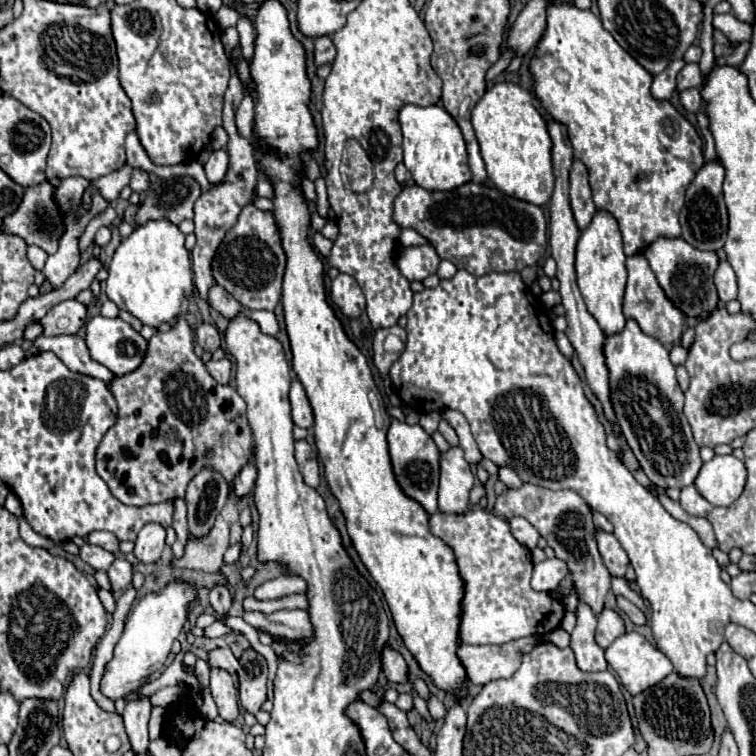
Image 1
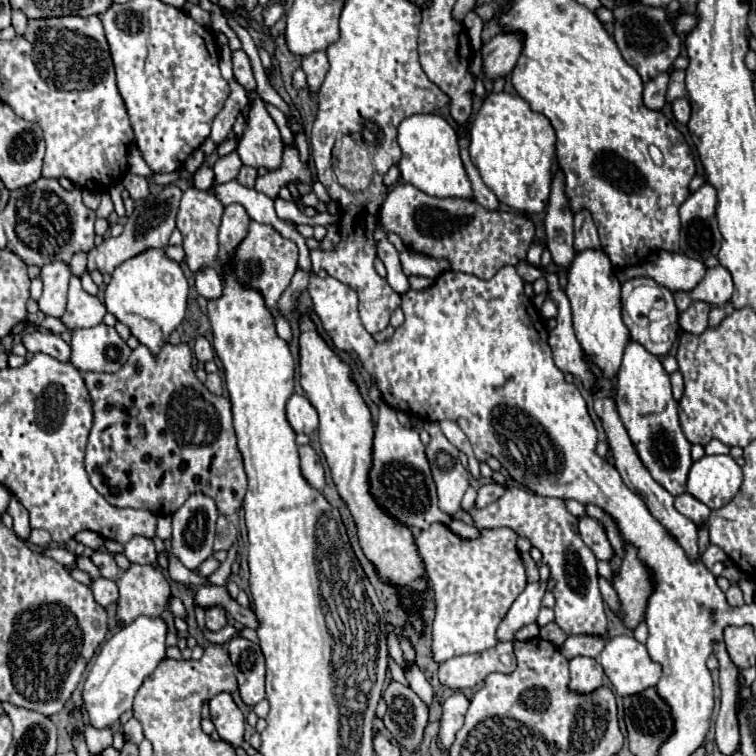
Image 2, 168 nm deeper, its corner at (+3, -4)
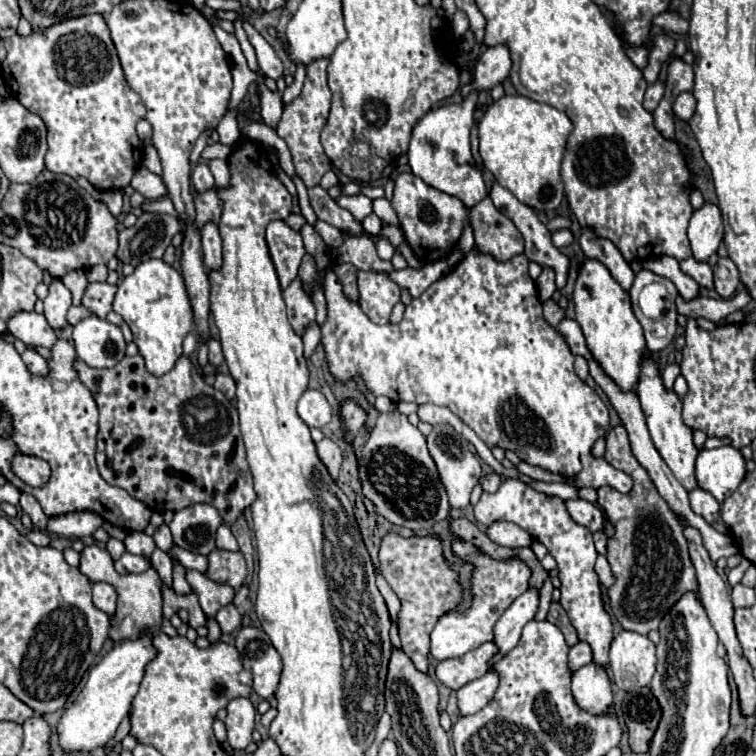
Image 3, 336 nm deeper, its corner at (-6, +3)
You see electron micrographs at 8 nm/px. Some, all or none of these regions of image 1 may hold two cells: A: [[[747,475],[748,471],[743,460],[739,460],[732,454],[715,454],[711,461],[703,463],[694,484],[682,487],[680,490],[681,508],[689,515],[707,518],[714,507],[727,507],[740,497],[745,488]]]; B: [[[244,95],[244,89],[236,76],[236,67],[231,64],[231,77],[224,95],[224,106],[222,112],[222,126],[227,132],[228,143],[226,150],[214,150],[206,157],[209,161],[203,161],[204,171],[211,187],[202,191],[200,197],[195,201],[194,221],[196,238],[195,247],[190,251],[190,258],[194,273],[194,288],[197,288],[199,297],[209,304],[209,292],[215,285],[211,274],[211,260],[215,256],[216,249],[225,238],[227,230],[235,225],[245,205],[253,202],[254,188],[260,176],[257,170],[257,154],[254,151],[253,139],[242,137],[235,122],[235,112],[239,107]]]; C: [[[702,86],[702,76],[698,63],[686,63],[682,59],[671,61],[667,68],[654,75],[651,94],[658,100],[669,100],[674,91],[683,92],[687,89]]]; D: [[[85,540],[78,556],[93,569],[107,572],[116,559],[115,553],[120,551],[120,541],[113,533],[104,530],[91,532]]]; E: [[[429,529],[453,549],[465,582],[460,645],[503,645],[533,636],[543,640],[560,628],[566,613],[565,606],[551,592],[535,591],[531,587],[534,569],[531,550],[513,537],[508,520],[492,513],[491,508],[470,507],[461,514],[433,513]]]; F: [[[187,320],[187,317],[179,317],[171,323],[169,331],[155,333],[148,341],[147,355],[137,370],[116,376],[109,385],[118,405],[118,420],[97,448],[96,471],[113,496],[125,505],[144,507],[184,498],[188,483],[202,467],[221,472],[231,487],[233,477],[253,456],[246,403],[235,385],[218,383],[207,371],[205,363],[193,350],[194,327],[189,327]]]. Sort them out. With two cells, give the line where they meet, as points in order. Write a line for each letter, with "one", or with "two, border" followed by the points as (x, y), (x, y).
A: two, border (694, 484), (703, 495), (714, 506)
B: two, border (226, 150), (226, 171), (220, 180), (212, 184)
C: two, border (686, 63), (675, 77), (676, 90)
D: two, border (86, 542), (101, 546), (114, 554)
E: one
F: one

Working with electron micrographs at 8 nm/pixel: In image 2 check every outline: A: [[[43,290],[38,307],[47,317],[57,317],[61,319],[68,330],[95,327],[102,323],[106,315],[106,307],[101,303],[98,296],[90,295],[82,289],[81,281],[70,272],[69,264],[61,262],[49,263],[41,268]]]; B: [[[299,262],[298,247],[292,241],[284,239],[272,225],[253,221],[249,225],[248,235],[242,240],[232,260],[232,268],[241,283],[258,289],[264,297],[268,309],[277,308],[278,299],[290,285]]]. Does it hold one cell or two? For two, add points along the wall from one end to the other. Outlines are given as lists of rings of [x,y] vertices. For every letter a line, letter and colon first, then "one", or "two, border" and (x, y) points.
A: two, border (73, 276), (69, 280), (66, 291), (65, 309), (59, 318)
B: one

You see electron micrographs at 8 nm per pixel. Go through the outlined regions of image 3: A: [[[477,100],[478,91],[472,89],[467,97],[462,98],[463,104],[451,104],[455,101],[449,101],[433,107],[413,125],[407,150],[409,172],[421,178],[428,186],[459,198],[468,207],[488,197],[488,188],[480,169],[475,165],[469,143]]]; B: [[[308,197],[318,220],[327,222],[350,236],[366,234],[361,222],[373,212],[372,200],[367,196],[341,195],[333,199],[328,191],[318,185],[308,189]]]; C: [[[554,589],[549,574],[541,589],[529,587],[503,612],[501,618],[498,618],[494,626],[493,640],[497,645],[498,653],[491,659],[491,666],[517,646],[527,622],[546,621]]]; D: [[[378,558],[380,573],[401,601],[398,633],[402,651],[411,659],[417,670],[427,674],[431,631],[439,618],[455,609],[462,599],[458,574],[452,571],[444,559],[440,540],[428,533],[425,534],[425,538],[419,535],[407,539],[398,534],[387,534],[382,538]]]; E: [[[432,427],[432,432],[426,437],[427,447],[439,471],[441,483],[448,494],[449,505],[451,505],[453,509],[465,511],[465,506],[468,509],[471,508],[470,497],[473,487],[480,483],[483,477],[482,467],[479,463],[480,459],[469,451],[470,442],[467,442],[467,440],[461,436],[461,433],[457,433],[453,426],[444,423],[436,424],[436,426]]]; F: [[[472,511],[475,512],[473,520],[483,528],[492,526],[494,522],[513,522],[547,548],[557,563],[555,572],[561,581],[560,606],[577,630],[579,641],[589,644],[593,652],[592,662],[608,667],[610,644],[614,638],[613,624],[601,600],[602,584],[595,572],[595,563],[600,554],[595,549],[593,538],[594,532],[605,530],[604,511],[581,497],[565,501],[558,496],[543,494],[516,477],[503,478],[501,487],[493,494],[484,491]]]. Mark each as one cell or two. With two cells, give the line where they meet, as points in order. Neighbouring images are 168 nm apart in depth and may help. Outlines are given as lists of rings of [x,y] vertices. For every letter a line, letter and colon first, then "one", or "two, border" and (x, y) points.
A: one
B: two, border (335, 199), (334, 201), (340, 207), (346, 209), (360, 223)
C: two, border (539, 589), (538, 607), (534, 614), (534, 620)
D: one
E: one
F: two, border (565, 501), (564, 504), (568, 513), (592, 533)

